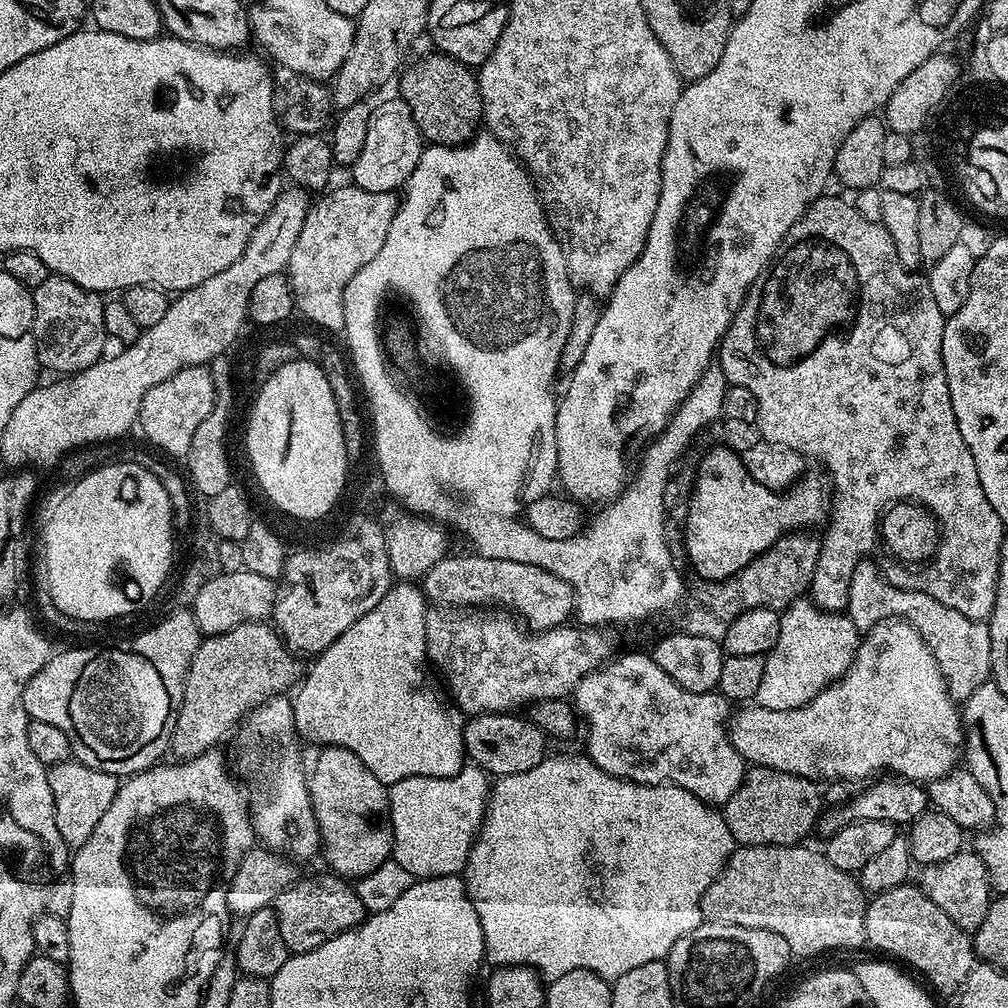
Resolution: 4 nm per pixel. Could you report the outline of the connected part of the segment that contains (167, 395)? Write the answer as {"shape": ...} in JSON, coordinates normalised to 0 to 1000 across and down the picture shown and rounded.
{"shape":[[[202,363],[182,365],[177,367],[177,371],[165,375],[165,379],[157,379],[157,383],[153,383],[145,395],[141,395],[137,425],[143,428],[144,435],[152,440],[150,443],[160,444],[164,453],[186,453],[188,438],[196,423],[200,423],[204,411],[208,411],[213,398],[214,388],[209,368]]]}

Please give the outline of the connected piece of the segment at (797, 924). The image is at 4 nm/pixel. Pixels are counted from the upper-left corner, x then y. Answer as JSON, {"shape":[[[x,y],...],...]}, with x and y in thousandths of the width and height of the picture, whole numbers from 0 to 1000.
{"shape":[[[744,837],[734,839],[723,849],[718,862],[708,871],[700,887],[694,892],[694,908],[703,917],[727,917],[773,927],[784,942],[810,944],[820,941],[858,939],[857,912],[861,902],[859,886],[846,866],[831,863],[822,855],[816,844],[802,839],[784,837]]]}

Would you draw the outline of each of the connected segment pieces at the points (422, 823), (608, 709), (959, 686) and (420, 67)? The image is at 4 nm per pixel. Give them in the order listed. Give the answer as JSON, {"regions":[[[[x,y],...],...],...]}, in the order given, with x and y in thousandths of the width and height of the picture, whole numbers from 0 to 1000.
{"regions":[[[[461,760],[454,768],[442,772],[408,770],[388,779],[385,782],[388,852],[418,873],[459,866],[464,860],[468,836],[480,814],[485,785],[484,767],[471,760]]],[[[642,646],[623,647],[620,651],[613,651],[596,659],[588,667],[579,670],[577,677],[573,677],[569,688],[569,705],[578,717],[579,714],[583,717],[583,743],[581,743],[583,753],[588,754],[597,765],[606,770],[612,770],[630,778],[671,778],[677,784],[683,784],[685,788],[688,788],[697,798],[717,800],[724,792],[724,788],[728,788],[728,784],[732,784],[740,765],[739,754],[732,748],[732,744],[728,744],[722,731],[720,721],[724,714],[722,693],[715,690],[713,686],[686,687],[685,685],[677,685],[677,681],[673,681],[673,677],[669,677],[669,673],[665,673],[665,669],[661,669],[661,665],[657,665],[657,661],[653,661],[653,657],[649,657]]],[[[858,558],[847,565],[847,573],[843,573],[843,593],[839,610],[847,617],[850,625],[856,624],[857,599],[869,617],[878,615],[898,615],[919,637],[923,649],[927,649],[927,657],[931,657],[931,665],[937,674],[938,685],[945,695],[955,696],[970,685],[970,681],[981,678],[984,669],[982,653],[982,625],[975,615],[958,613],[950,609],[950,605],[942,605],[942,601],[935,601],[931,593],[923,593],[923,589],[909,585],[895,585],[882,579],[871,566],[868,559]]],[[[436,50],[430,53],[430,56],[421,56],[409,64],[406,63],[396,72],[396,98],[407,105],[407,113],[425,143],[451,145],[465,142],[473,134],[480,118],[473,72],[465,64],[454,62]]]]}

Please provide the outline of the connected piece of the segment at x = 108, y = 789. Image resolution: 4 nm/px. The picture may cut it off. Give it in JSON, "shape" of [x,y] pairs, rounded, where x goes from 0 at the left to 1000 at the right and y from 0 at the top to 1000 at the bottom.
{"shape":[[[74,752],[51,759],[48,762],[48,775],[50,788],[54,788],[54,815],[58,819],[58,827],[62,827],[68,842],[80,841],[85,831],[93,827],[93,819],[97,819],[101,808],[105,808],[109,796],[113,796],[113,788],[119,783],[120,775],[101,764],[79,758]]]}

